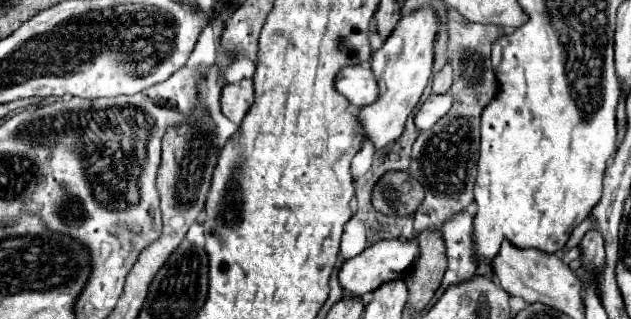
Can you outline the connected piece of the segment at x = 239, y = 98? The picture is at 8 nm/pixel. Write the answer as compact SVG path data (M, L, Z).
M241 79L237 83L229 83L221 93L221 113L233 123L241 123L247 115L247 109L253 105L255 91L251 79Z

